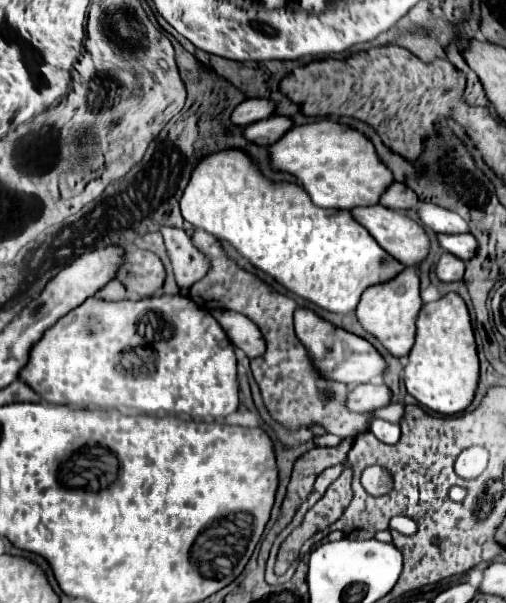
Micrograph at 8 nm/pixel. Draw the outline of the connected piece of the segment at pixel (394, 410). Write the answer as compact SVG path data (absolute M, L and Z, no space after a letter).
M397 401L397 403L391 403L391 405L375 411L375 415L377 415L377 417L383 417L383 419L389 422L399 424L401 417L403 417L403 409L405 409L405 405Z

